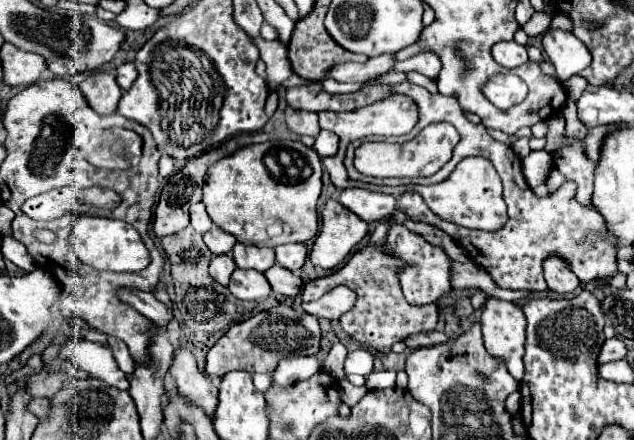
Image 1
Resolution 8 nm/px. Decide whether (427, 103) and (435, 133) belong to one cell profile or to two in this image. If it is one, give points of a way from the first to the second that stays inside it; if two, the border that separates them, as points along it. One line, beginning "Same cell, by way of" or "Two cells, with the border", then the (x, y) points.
Two cells, with the border (452, 156), (453, 150), (460, 142), (460, 133), (458, 133), (456, 127), (448, 122), (430, 124), (423, 128), (414, 139), (409, 141)

